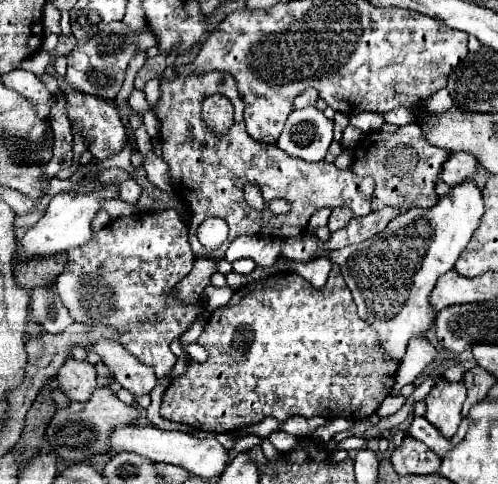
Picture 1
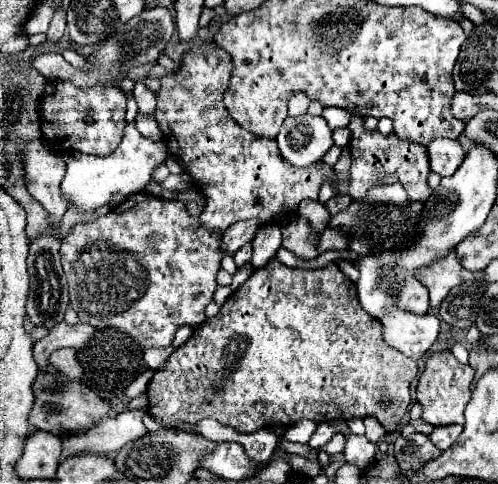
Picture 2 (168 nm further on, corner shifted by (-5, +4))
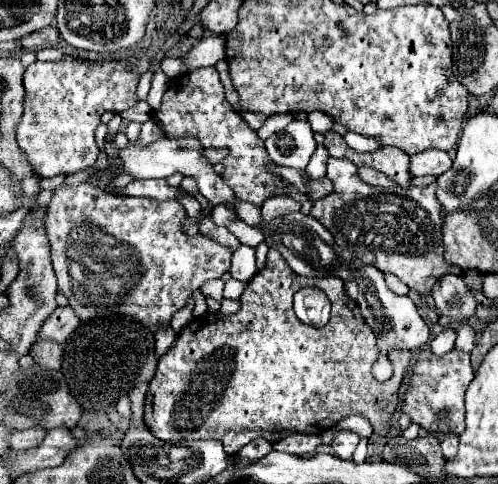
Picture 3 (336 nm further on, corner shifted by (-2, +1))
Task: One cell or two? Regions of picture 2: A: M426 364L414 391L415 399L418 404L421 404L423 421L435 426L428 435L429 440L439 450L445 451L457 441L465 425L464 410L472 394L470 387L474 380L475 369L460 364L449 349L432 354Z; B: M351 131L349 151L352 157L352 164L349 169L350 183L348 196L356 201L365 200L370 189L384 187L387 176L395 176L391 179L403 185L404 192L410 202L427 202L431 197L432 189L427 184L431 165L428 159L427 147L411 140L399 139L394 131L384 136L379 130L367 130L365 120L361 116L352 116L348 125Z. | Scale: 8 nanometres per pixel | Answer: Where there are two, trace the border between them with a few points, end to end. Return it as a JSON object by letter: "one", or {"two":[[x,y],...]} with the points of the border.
{"A":{"two":[[435,426],[449,424],[460,424],[462,426]]},"B":"one"}

